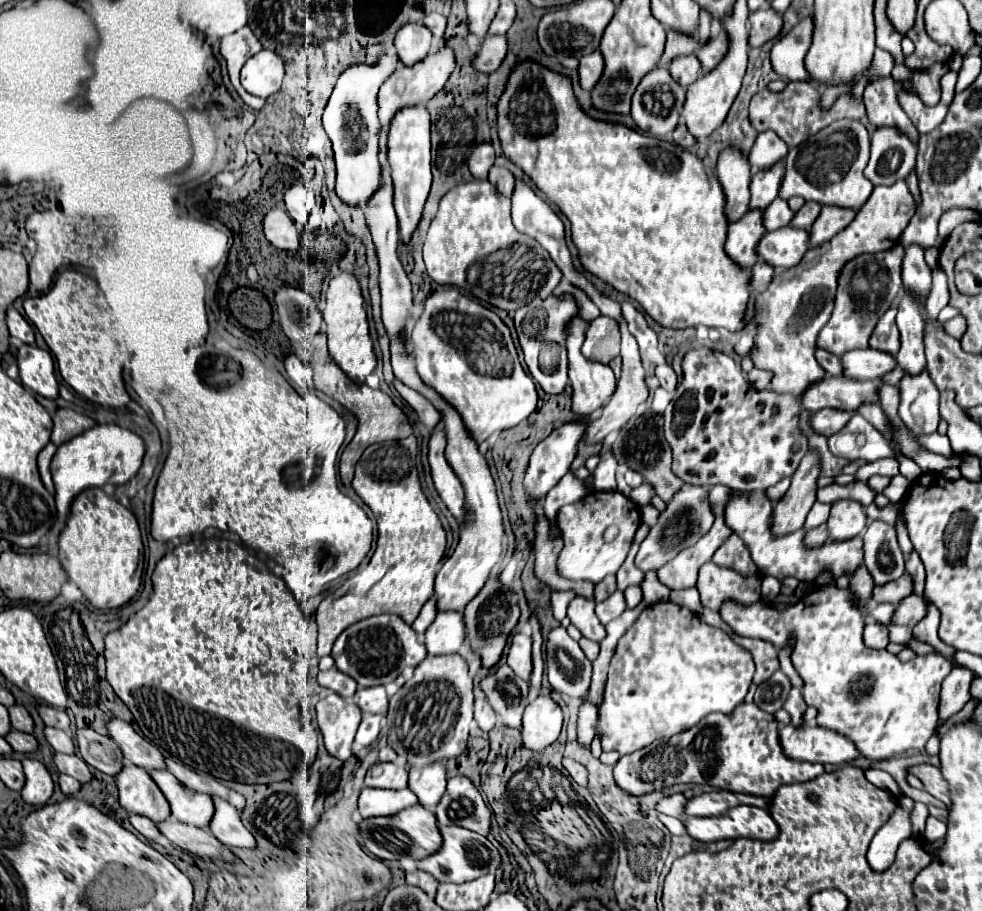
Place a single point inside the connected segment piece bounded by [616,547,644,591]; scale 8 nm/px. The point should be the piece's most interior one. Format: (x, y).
(627, 575)

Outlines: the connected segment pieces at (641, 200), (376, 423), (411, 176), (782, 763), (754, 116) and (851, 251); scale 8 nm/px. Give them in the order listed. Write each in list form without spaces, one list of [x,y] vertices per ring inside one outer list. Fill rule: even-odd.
[[[524,59],[524,61],[516,63],[514,69],[510,71],[504,93],[500,95],[498,105],[496,105],[496,113],[498,113],[496,129],[498,129],[498,139],[502,145],[504,157],[508,161],[512,161],[516,167],[520,167],[534,181],[534,185],[548,197],[548,201],[558,205],[560,211],[568,217],[568,221],[572,223],[572,241],[578,249],[578,259],[588,273],[596,275],[604,283],[612,285],[616,291],[634,299],[662,327],[678,329],[678,327],[706,325],[706,327],[724,327],[728,331],[738,331],[742,327],[742,315],[744,315],[746,301],[750,295],[750,291],[748,291],[750,271],[736,267],[736,263],[732,263],[724,253],[726,227],[728,227],[726,217],[724,217],[724,195],[722,195],[722,187],[720,187],[714,171],[710,167],[706,169],[702,159],[698,159],[696,155],[692,155],[690,151],[686,151],[674,143],[644,135],[644,133],[630,129],[622,123],[592,119],[578,103],[570,77],[562,75],[558,71],[552,71],[546,65],[532,61],[532,59]]]
[[[324,359],[324,365],[314,365],[314,387],[322,393],[326,393],[328,397],[340,401],[348,411],[352,411],[358,417],[358,429],[354,439],[346,445],[342,457],[340,457],[340,479],[344,485],[348,485],[348,481],[352,481],[354,477],[354,465],[358,461],[358,457],[362,455],[362,451],[376,443],[376,441],[392,441],[392,439],[404,439],[412,433],[412,427],[406,419],[406,415],[402,413],[400,407],[394,405],[394,401],[380,389],[370,389],[368,385],[354,385],[346,373],[332,361],[332,359]]]
[[[408,107],[398,111],[392,119],[388,133],[388,163],[394,181],[394,209],[398,215],[398,233],[402,243],[410,243],[412,233],[418,229],[422,219],[424,203],[432,185],[432,165],[430,165],[430,115],[426,107]]]
[[[742,703],[734,715],[712,713],[702,723],[678,735],[658,739],[634,753],[622,755],[614,765],[616,785],[632,795],[644,795],[688,781],[770,797],[780,785],[810,781],[822,773],[824,765],[820,763],[790,761],[782,755],[774,715],[764,713],[754,703]]]
[[[790,81],[786,85],[786,89],[780,93],[762,89],[750,101],[750,123],[756,131],[772,129],[780,139],[784,139],[788,143],[788,147],[794,147],[794,145],[800,145],[802,141],[806,141],[810,135],[818,133],[820,129],[828,127],[836,119],[842,119],[842,117],[860,119],[866,115],[862,99],[854,99],[854,97],[850,97],[850,93],[844,93],[842,97],[838,97],[838,101],[828,111],[820,109],[818,103],[820,103],[820,95],[818,95],[816,87],[808,81]]]
[[[896,181],[894,185],[888,187],[886,185],[874,187],[870,199],[862,205],[854,221],[844,231],[840,231],[828,243],[808,249],[796,267],[776,273],[768,289],[756,295],[754,301],[756,339],[748,355],[754,361],[756,369],[772,373],[772,381],[768,387],[770,391],[792,393],[794,397],[800,399],[810,385],[824,379],[826,371],[818,367],[818,361],[814,359],[814,347],[820,329],[830,319],[838,271],[842,269],[842,263],[846,263],[846,259],[852,259],[858,253],[874,253],[894,247],[914,213],[916,203],[904,181]]]

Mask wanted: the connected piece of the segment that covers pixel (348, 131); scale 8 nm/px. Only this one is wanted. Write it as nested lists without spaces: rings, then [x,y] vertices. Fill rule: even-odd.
[[[394,55],[394,63],[390,59],[378,59],[374,65],[352,65],[348,67],[336,81],[336,87],[330,95],[330,101],[324,109],[324,129],[332,141],[334,159],[336,159],[336,193],[348,205],[364,205],[366,199],[378,189],[378,105],[376,95],[380,85],[394,71],[398,57]]]

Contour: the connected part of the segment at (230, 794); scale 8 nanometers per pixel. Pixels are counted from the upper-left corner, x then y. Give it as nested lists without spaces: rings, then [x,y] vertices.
[[[166,757],[166,765],[168,765],[168,769],[172,771],[172,775],[178,777],[178,781],[180,781],[182,785],[190,787],[192,791],[196,791],[196,793],[206,793],[206,795],[216,795],[216,797],[228,801],[230,805],[234,805],[240,813],[244,811],[244,805],[246,805],[246,803],[244,803],[244,797],[242,797],[240,793],[228,789],[221,780],[212,777],[212,775],[200,775],[200,773],[192,771],[192,769],[184,767],[182,763],[178,763],[178,761],[174,761],[174,759],[168,759],[168,757]]]

